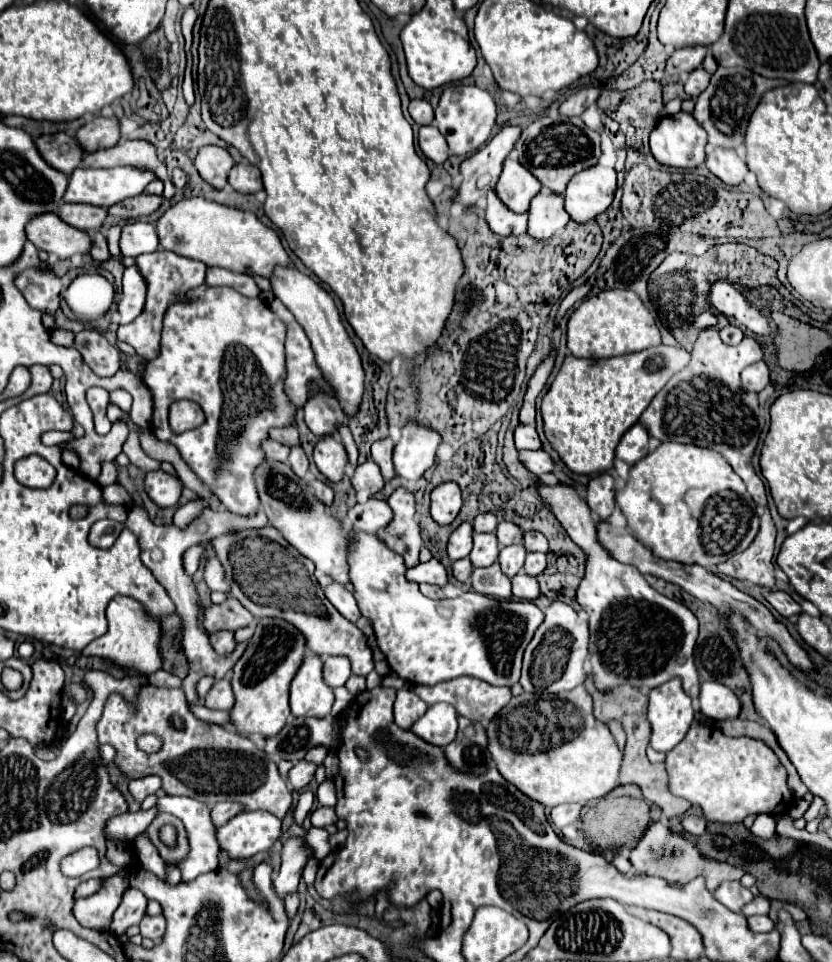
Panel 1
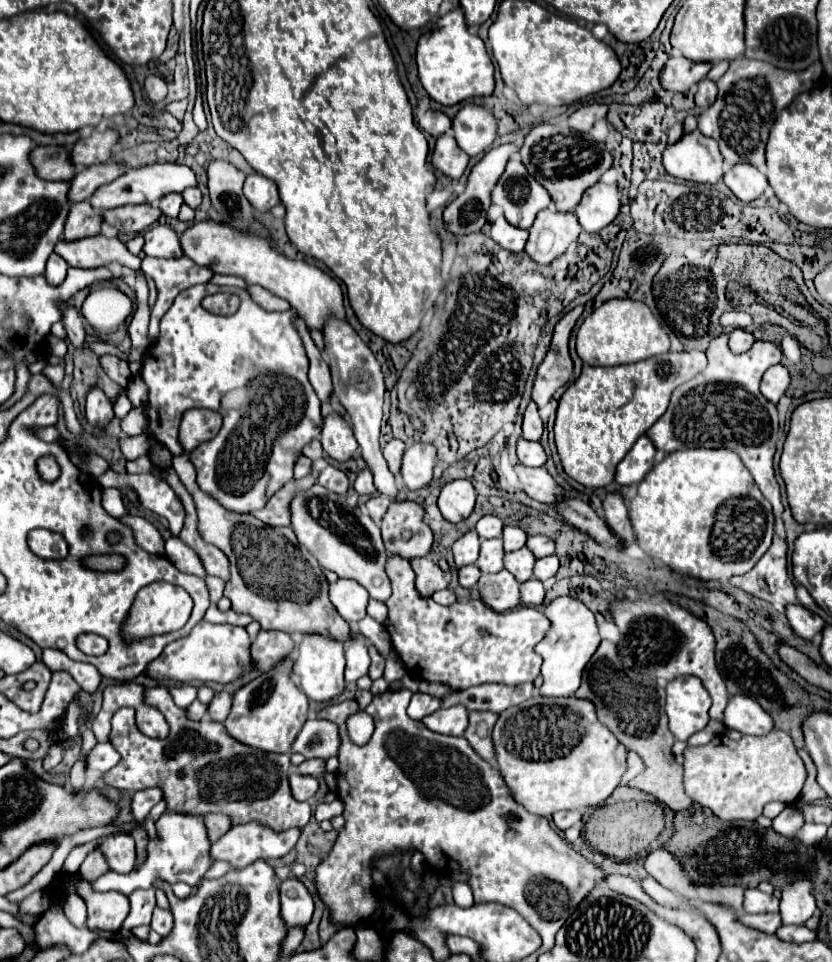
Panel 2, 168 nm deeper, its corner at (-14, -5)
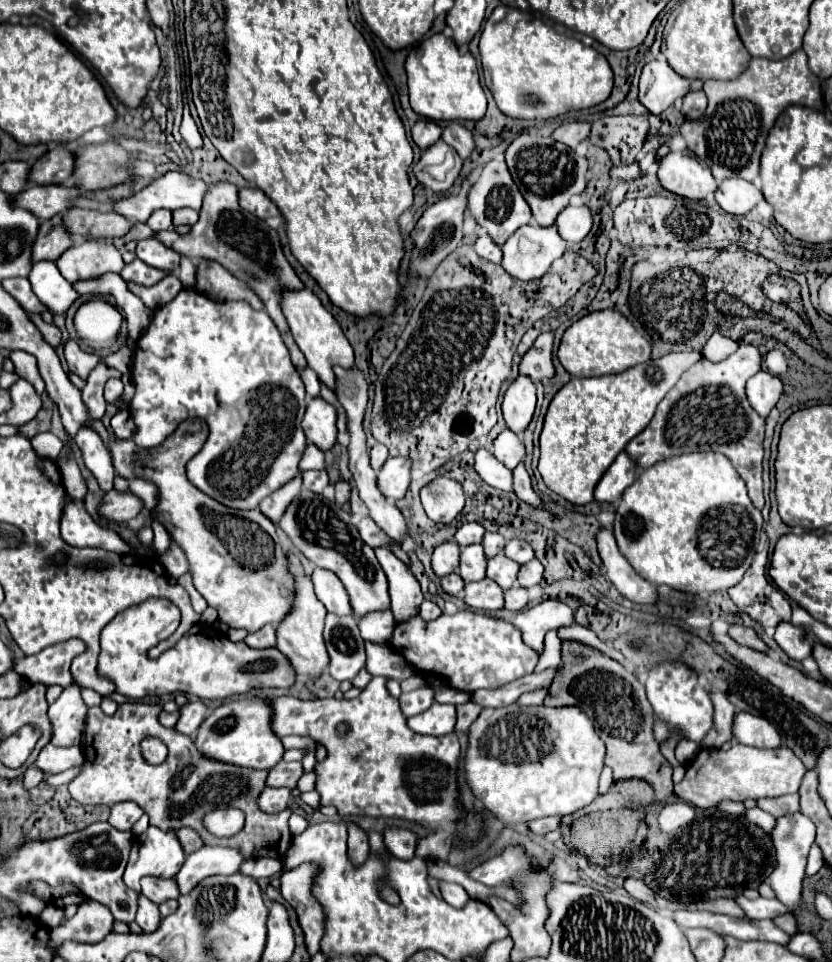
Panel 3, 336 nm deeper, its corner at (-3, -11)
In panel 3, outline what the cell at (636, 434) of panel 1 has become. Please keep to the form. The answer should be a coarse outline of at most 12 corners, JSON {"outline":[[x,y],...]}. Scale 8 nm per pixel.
{"outline":[[622,452],[596,484],[594,500],[620,500],[636,478]]}

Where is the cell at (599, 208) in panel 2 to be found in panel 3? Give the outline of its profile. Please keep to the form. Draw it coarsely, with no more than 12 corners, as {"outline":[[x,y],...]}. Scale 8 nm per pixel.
{"outline":[[566,206],[556,228],[568,244],[580,242],[592,228],[586,206]]}

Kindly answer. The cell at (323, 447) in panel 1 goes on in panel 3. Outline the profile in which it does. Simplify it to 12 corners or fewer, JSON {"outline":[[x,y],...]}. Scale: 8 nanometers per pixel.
{"outline":[[308,398],[302,428],[320,450],[336,444],[336,408]]}

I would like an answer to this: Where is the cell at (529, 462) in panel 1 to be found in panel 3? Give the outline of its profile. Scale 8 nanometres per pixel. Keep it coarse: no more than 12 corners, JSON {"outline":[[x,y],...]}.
{"outline":[[512,430],[494,440],[494,456],[514,468],[524,460],[524,444]]}

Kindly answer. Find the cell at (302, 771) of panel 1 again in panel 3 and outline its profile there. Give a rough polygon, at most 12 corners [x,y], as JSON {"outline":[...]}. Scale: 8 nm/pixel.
{"outline":[[266,788],[258,806],[264,812],[288,808],[292,792],[288,788]]}

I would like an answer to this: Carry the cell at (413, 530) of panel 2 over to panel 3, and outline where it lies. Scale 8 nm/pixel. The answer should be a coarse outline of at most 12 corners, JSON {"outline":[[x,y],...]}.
{"outline":[[362,518],[358,534],[364,544],[378,548],[396,544],[384,536],[372,518]]}

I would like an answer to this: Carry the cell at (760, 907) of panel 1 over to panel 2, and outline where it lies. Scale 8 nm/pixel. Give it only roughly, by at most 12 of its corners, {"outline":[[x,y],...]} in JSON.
{"outline":[[743,914],[739,920],[755,930],[775,934],[781,916]]}

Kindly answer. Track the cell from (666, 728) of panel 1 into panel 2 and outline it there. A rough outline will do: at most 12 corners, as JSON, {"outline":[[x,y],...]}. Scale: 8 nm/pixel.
{"outline":[[695,676],[667,684],[669,730],[687,742],[709,722]]}

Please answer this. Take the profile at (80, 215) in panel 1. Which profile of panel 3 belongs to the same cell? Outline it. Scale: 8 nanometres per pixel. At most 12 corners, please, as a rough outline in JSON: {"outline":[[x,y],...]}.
{"outline":[[62,216],[40,224],[32,264],[58,260],[72,246]]}

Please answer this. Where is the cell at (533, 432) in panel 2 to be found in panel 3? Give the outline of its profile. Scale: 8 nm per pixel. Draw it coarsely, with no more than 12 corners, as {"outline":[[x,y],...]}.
{"outline":[[518,376],[504,392],[508,428],[524,432],[536,408],[536,386]]}

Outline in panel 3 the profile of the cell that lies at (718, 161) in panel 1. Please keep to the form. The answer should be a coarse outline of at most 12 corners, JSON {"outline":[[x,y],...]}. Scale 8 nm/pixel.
{"outline":[[728,178],[716,202],[730,214],[748,214],[762,192],[742,178]]}

